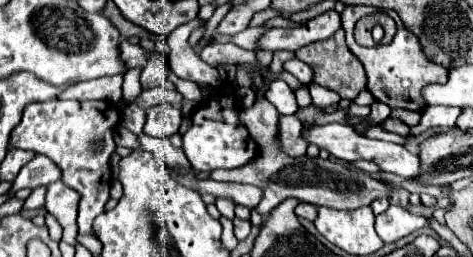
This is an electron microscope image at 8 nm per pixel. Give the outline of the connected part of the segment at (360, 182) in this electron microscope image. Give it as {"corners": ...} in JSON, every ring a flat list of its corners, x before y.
{"corners":[[260,91,258,93,258,101,254,103,252,109,244,109,240,113,242,123,248,127,252,139,256,143,260,143,260,153,258,157,238,169,216,169,210,173,210,179,214,181,232,181,232,183,250,183,250,185,258,185,264,189,264,199,262,203,256,207,256,211,262,217,268,217,270,211,280,205,284,199,300,199,302,203,312,203,312,205,324,205,324,207,332,207,332,209,358,209,362,205,370,205,374,199,384,197,386,193,390,193,390,187,386,187,384,183,372,179,368,173,348,167,340,161,332,161,332,159,314,159,314,163,300,163,300,159,294,159,290,155,286,155,282,151,282,145,278,141,278,121,280,121,280,113,264,99,264,95]]}

